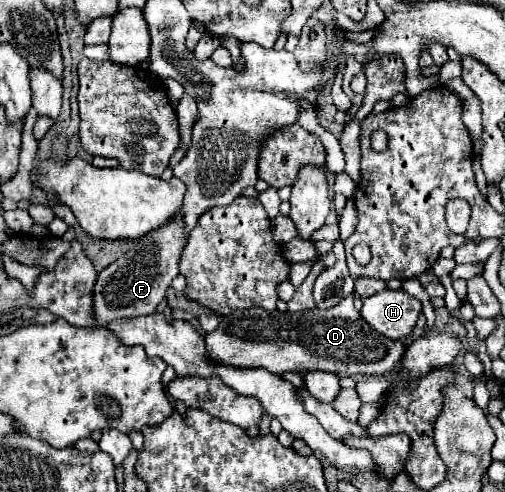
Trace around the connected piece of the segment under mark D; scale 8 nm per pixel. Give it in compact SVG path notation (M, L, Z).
M354 295L344 297L336 307L300 313L266 311L250 307L222 317L218 329L206 335L206 349L212 359L232 367L264 367L270 373L328 371L344 375L386 375L402 359L406 345L376 333L354 309Z

